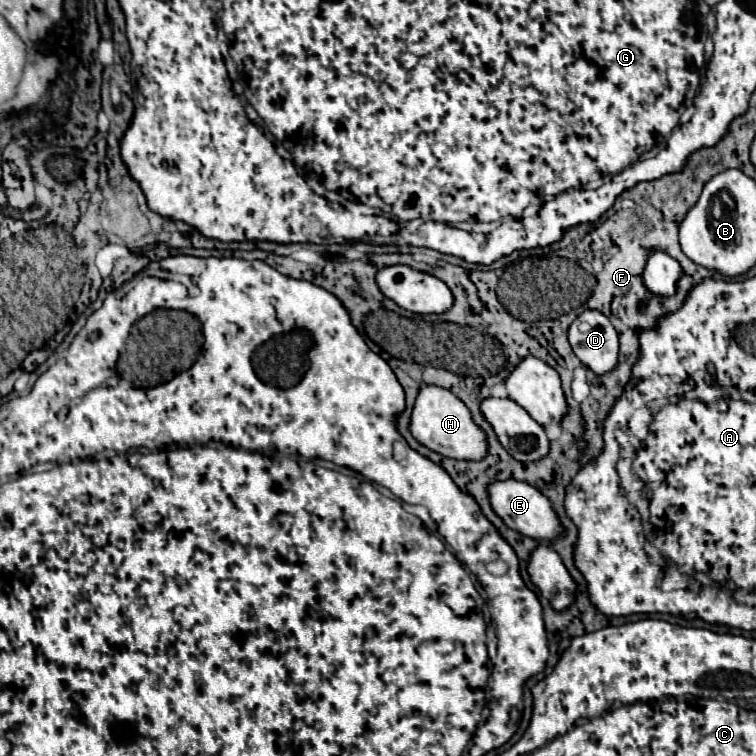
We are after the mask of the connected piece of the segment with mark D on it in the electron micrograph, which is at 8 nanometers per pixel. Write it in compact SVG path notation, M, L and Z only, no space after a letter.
M584 311L570 325L568 341L576 357L596 375L606 375L618 365L618 333L600 311Z

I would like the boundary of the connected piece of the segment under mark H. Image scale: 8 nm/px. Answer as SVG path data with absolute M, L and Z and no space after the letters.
M422 387L416 399L416 407L412 411L412 423L410 423L412 435L426 445L428 449L452 457L452 459L464 459L464 461L480 461L488 455L488 435L482 427L478 427L472 419L470 409L464 401L460 401L452 391L442 387Z

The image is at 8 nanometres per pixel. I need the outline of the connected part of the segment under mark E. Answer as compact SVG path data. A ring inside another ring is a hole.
M508 479L508 481L492 483L488 487L488 495L490 495L492 509L510 529L514 529L514 531L518 531L526 537L532 537L536 541L544 541L544 543L552 543L552 541L556 541L558 537L564 535L564 529L560 525L556 511L552 509L552 503L536 487L522 483L522 481Z

